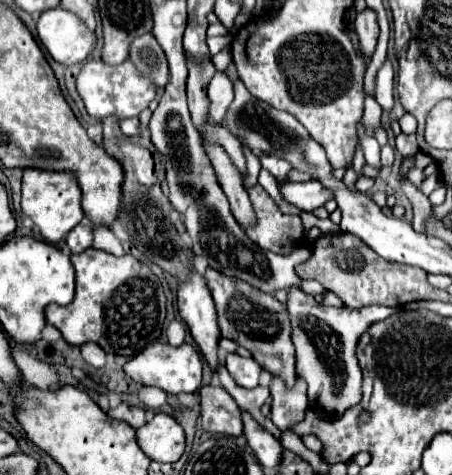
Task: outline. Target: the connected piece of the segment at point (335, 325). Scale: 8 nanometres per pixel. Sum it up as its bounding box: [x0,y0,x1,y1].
[287,287,395,415]

